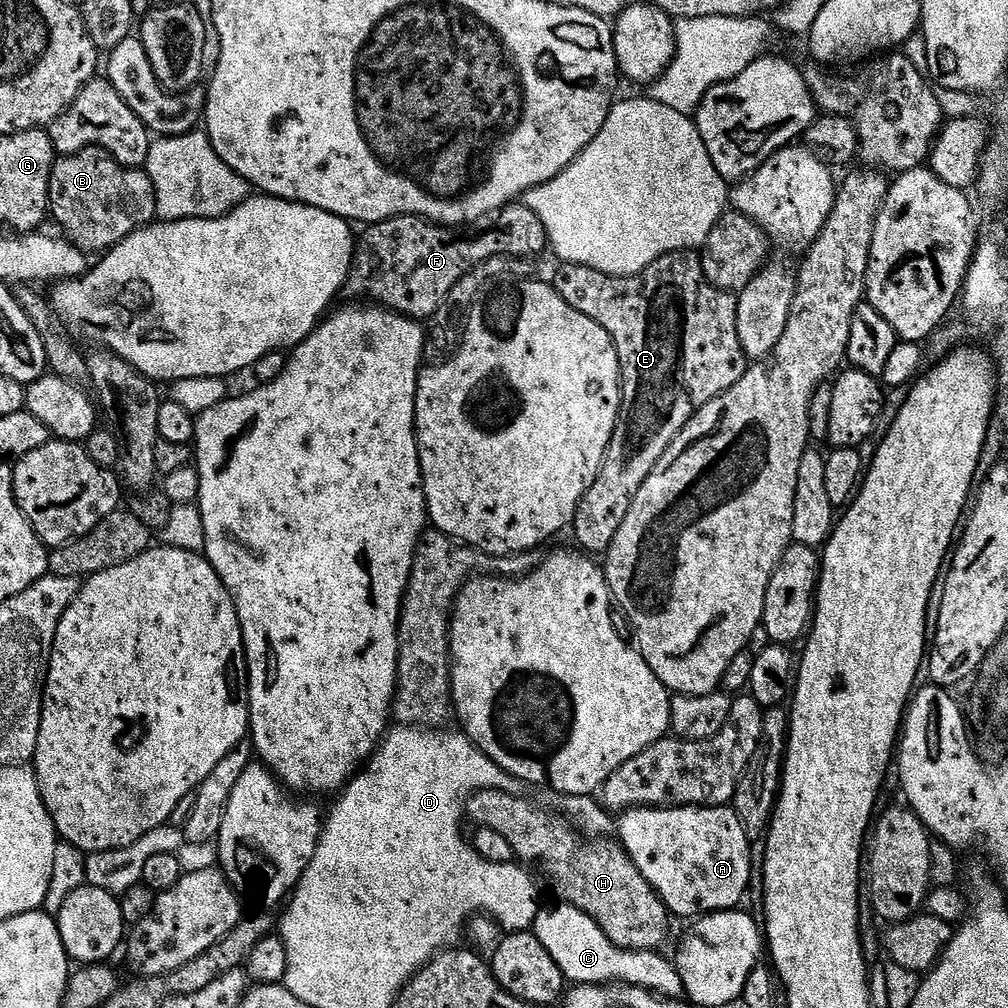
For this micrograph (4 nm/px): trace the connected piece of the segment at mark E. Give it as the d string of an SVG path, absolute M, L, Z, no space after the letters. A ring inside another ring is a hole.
M695 251L690 252L671 252L662 258L658 258L645 270L638 273L637 276L607 276L590 266L578 266L577 264L559 265L560 269L556 272L556 277L550 280L553 288L574 310L586 314L586 318L594 318L616 347L618 362L620 363L620 382L622 385L622 399L620 402L620 416L666 416L668 420L662 420L666 424L686 427L690 418L702 406L706 406L714 398L718 398L726 390L730 390L744 376L750 367L750 361L744 355L742 342L738 338L738 310L736 309L737 297L730 292L723 292L720 288L715 288L711 282L704 277L704 266L701 257Z

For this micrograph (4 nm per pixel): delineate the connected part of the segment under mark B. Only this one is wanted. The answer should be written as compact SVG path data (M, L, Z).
M102 148L64 154L57 159L56 165L52 168L50 216L53 221L56 219L69 232L67 235L72 244L81 252L104 254L122 243L130 234L134 234L140 228L148 227L157 219L154 186L150 182L147 171L122 166Z

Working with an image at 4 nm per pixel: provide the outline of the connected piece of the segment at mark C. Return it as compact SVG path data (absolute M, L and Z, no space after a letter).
M558 904L556 908L544 908L538 913L532 927L535 936L546 947L554 962L558 963L565 979L572 984L619 984L644 988L663 999L679 999L683 984L675 963L660 956L657 951L634 952L618 948L606 937L601 927L584 911L572 905Z

